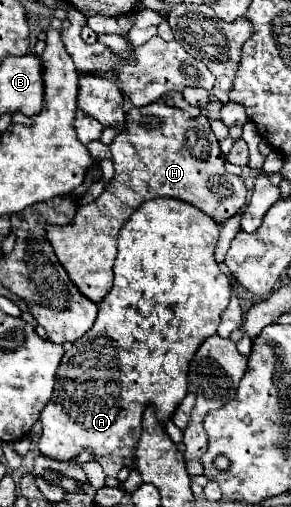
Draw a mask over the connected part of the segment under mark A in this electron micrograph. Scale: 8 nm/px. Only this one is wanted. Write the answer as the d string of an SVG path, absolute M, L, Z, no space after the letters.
M174 198L148 200L130 216L118 236L114 286L100 302L92 330L64 352L52 400L40 414L42 436L38 450L42 456L70 462L82 450L88 450L96 456L106 476L114 478L120 468L134 466L134 450L146 406L152 404L156 408L162 424L172 418L178 402L188 394L188 366L200 344L216 334L220 314L230 300L230 278L220 272L214 260L220 228L192 204Z

